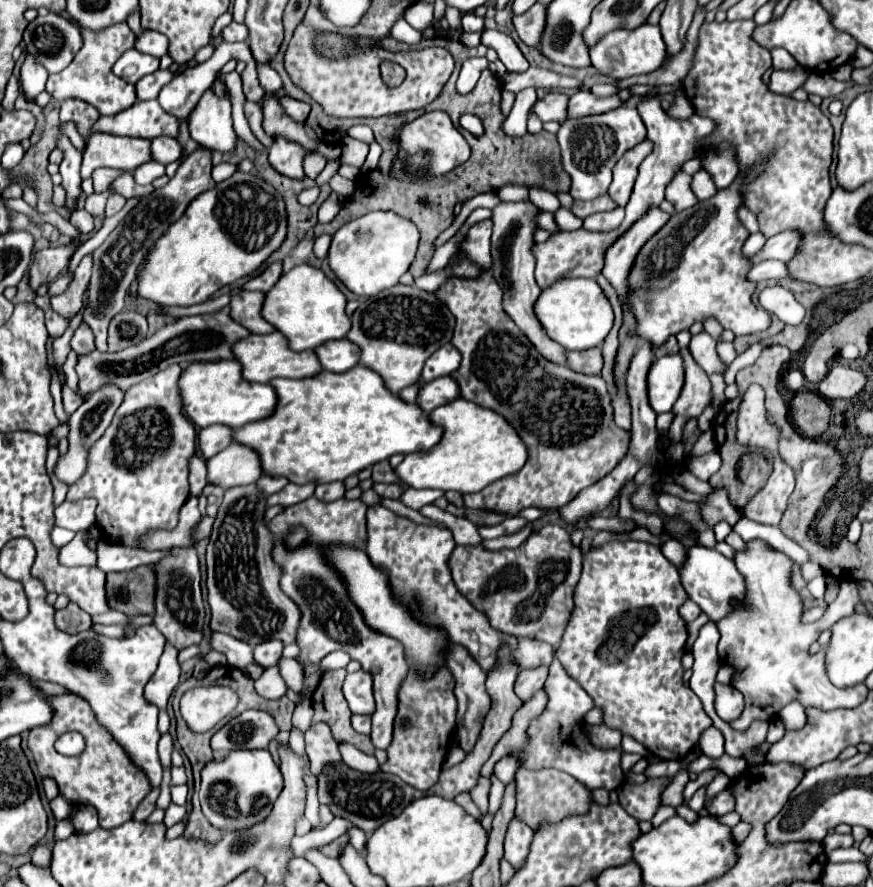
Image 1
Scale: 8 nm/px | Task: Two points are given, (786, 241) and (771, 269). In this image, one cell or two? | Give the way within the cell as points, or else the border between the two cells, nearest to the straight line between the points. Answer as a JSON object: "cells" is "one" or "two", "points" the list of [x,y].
{"cells":"two","points":[[754,265],[760,264],[762,261],[770,259],[782,260],[788,263]]}

